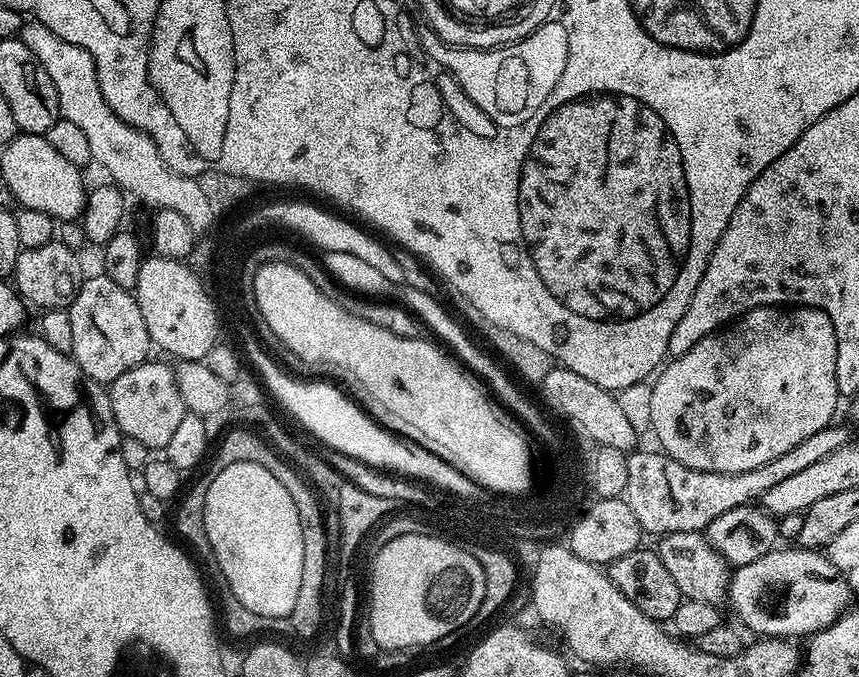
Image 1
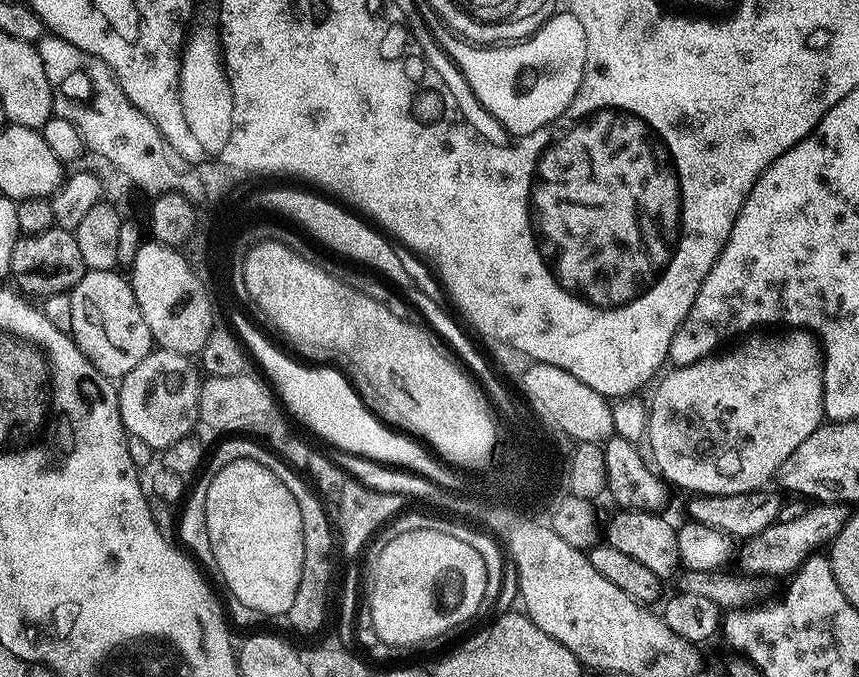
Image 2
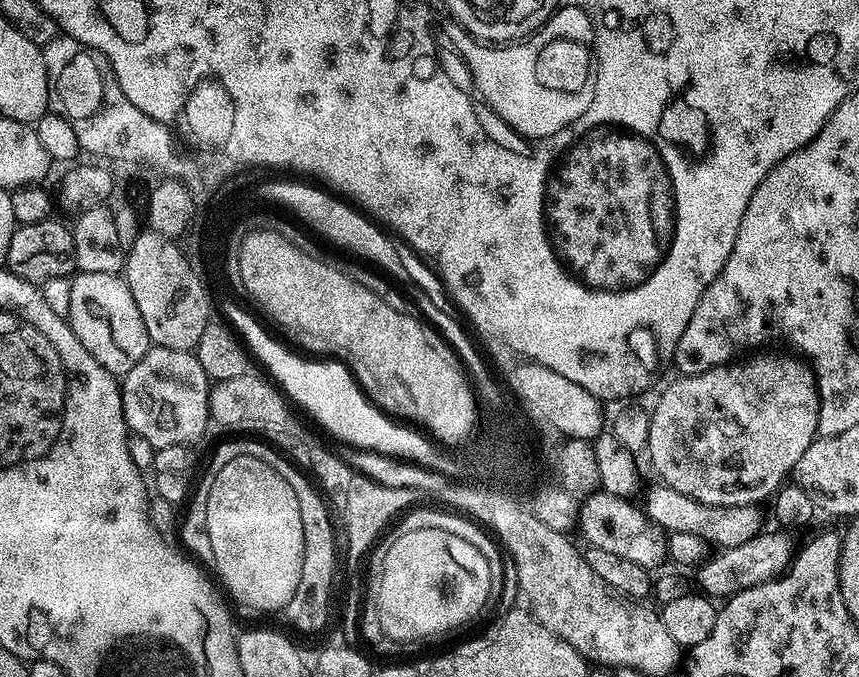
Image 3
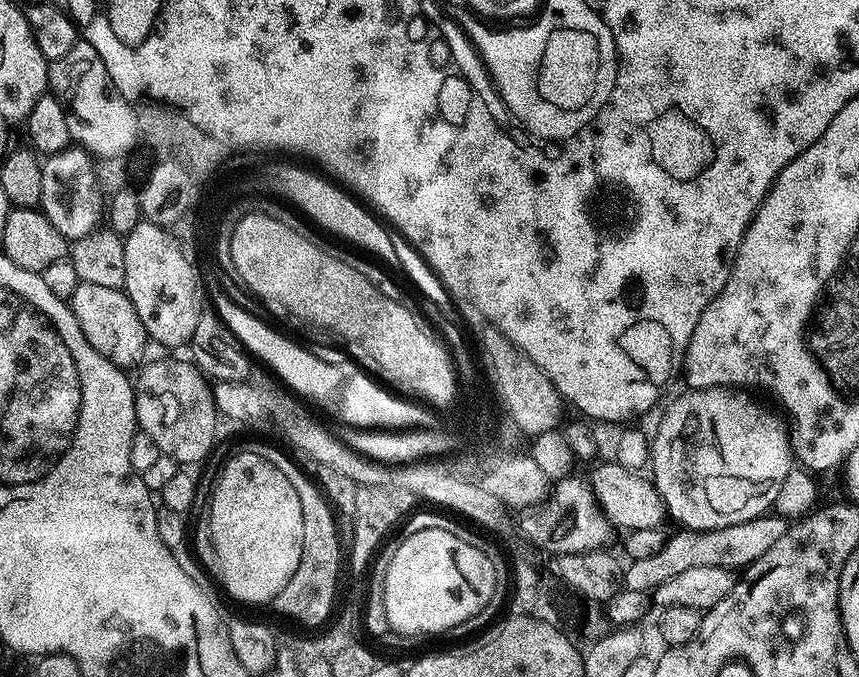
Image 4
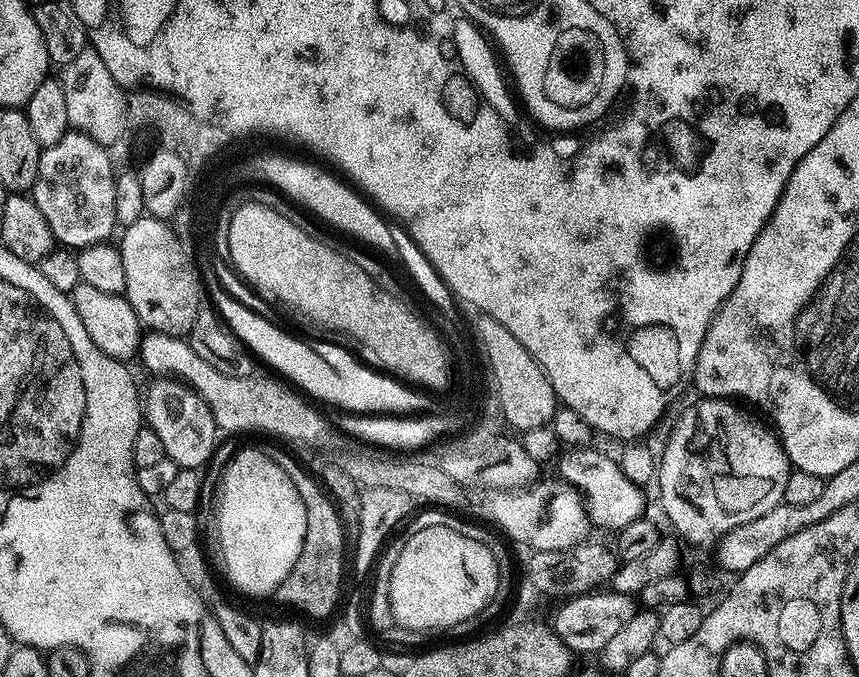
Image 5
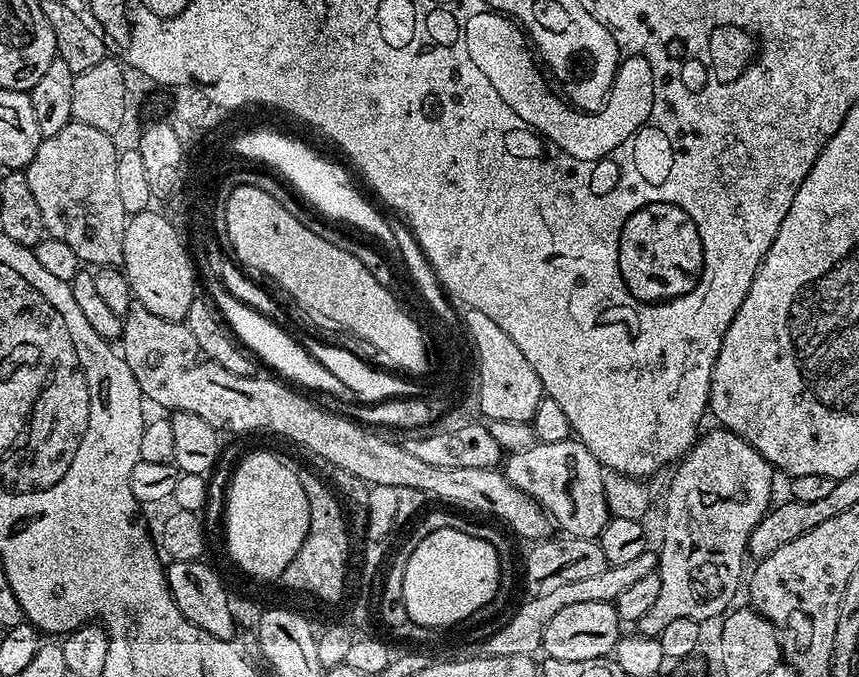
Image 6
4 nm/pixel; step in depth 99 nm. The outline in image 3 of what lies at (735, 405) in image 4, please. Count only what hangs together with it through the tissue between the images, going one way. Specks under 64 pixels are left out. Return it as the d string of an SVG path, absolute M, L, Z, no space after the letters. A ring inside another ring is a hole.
M762 356L760 358L756 358L754 360L748 360L745 364L740 364L741 362L733 362L731 364L725 364L722 368L711 368L710 370L703 372L702 374L698 374L697 376L680 376L676 378L676 381L673 382L672 385L669 386L668 389L665 390L664 393L660 396L660 401L656 404L656 413L653 411L651 413L651 420L649 422L649 440L646 447L646 455L648 454L649 458L652 459L652 468L657 472L659 479L663 481L663 483L667 484L668 487L673 488L674 490L678 490L679 492L683 492L685 494L689 494L694 488L698 488L698 486L702 486L706 491L712 493L714 490L718 488L718 482L736 482L736 480L742 480L742 482L754 482L754 480L774 480L774 482L760 482L760 488L764 488L764 486L772 486L775 484L777 488L780 488L781 485L785 483L786 477L784 475L791 473L793 469L795 469L796 463L798 462L798 458L802 458L802 454L806 454L806 450L811 446L814 437L817 435L818 429L816 426L816 417L818 413L818 392L815 387L805 386L805 384L798 380L798 376L796 373L792 372L788 363L782 360L776 360L772 356Z

